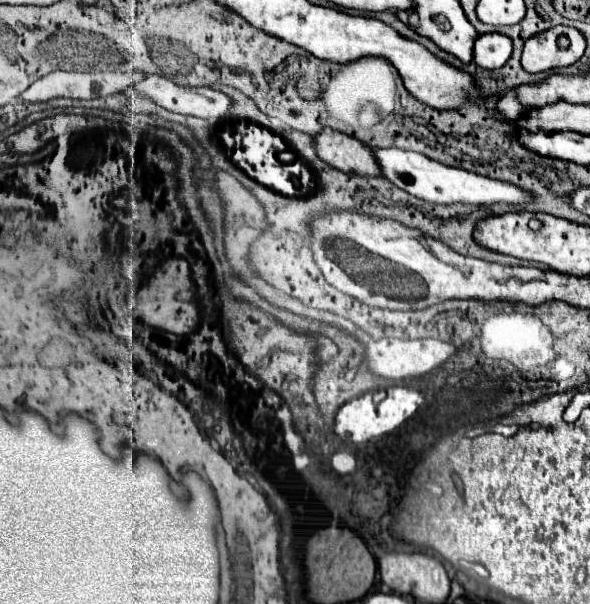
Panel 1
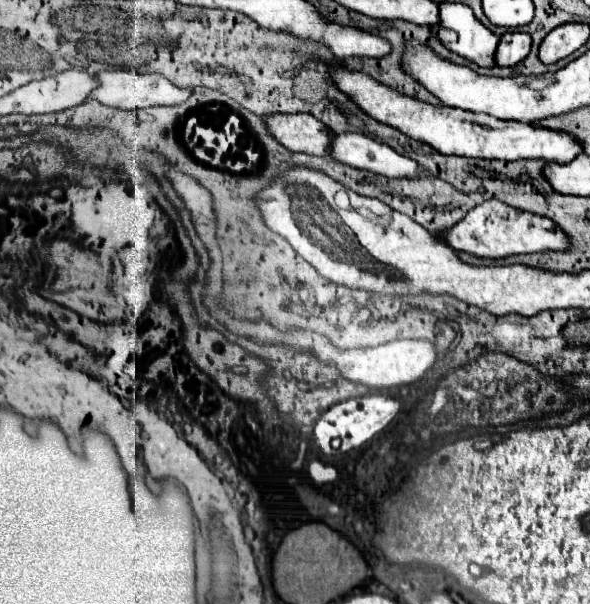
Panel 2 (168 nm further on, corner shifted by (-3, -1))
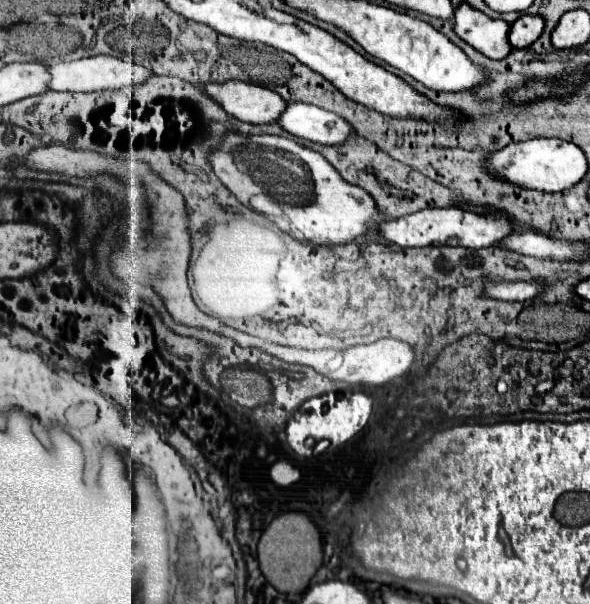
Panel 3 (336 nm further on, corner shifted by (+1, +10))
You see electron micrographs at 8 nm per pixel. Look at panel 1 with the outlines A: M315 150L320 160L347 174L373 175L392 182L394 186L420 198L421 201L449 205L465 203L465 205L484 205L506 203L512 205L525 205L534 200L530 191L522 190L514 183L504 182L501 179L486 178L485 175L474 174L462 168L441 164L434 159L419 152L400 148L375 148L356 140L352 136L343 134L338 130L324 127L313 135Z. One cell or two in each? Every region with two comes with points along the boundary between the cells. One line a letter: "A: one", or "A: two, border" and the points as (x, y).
A: two, border (372, 147), (372, 157), (379, 167), (380, 176)

